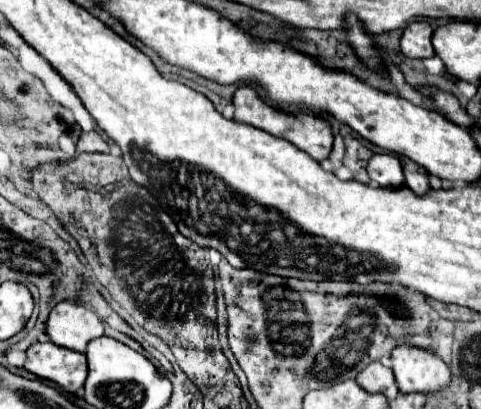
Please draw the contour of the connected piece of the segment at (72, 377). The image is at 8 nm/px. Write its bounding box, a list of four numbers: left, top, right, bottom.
[25,342,87,392]

